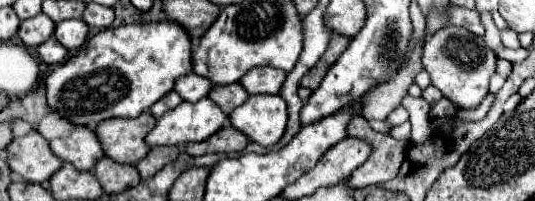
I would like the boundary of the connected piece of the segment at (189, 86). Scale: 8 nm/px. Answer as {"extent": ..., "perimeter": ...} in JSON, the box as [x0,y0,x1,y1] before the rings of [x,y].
{"extent":[174,73,212,103],"perimeter":[[[190,73],[190,75],[184,75],[184,77],[176,79],[174,89],[180,93],[180,97],[184,101],[194,103],[194,101],[198,101],[202,97],[208,97],[212,85],[210,85],[210,81],[206,81],[206,77],[198,77],[196,73]]]}

